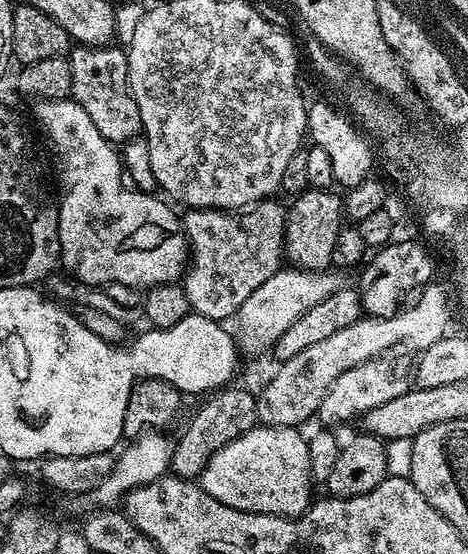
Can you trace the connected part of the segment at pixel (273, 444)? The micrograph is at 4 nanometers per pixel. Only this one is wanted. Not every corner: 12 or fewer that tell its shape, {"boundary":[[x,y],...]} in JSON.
{"boundary":[[257,424],[200,474],[214,500],[299,516],[314,488],[308,443]]}

